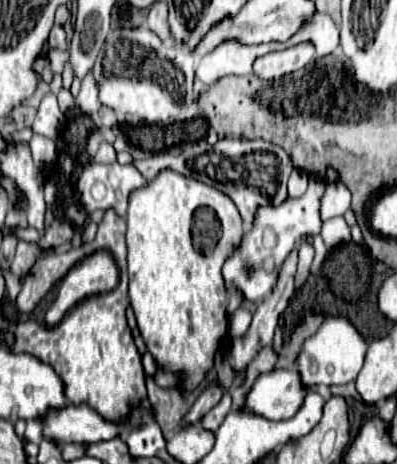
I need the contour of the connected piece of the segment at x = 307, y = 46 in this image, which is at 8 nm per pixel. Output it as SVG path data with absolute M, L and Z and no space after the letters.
M301 43L283 51L271 51L253 63L253 71L259 79L281 79L287 73L303 69L315 57L311 43Z

